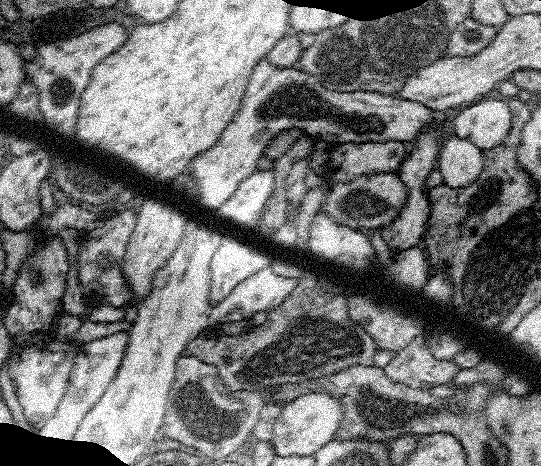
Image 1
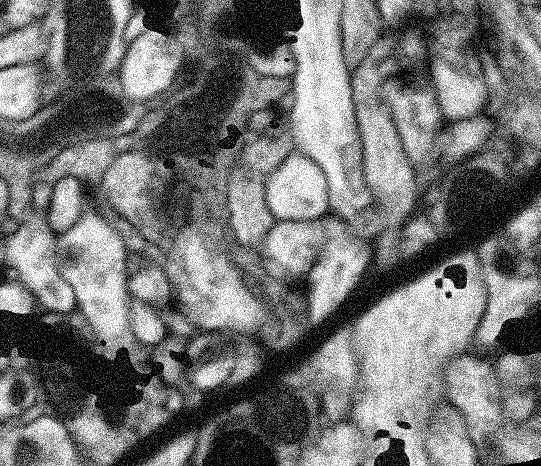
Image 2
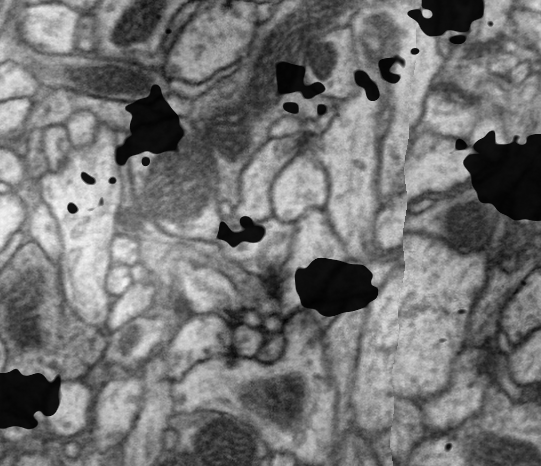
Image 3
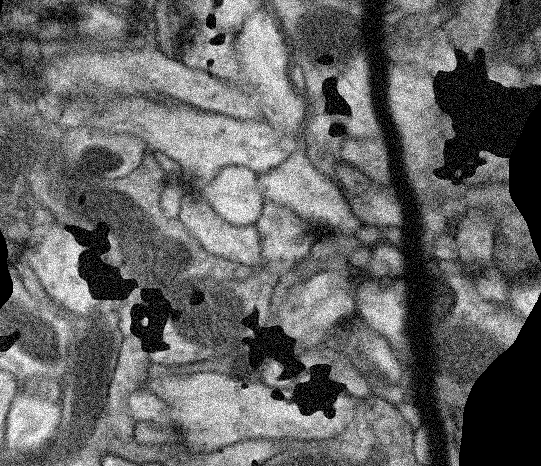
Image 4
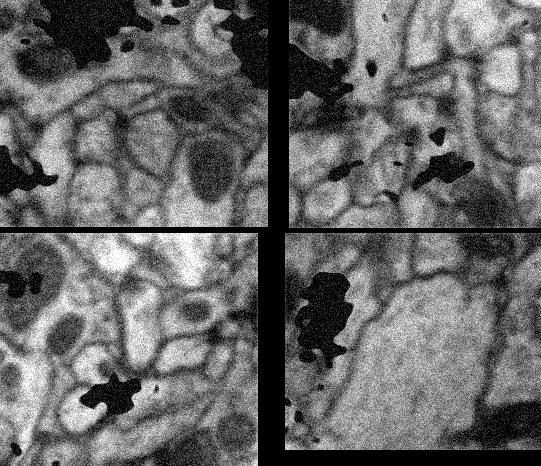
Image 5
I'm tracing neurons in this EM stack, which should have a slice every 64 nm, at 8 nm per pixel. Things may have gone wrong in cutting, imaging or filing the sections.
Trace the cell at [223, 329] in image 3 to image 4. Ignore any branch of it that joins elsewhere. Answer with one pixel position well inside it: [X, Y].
[385, 305]

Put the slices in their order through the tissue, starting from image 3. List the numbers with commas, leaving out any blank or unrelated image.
3, 4, 2, 1, 5

